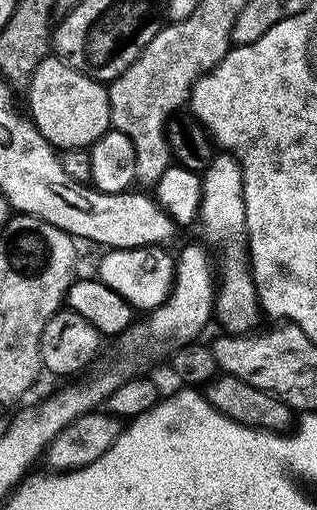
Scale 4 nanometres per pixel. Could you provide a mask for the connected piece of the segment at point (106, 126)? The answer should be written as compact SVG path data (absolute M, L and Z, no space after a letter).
M48 55L41 61L37 70L33 70L30 84L26 85L27 104L31 107L29 118L37 126L37 130L56 150L90 149L112 127L111 103L107 97L107 88L93 77L79 72L73 65L60 58L58 55Z

